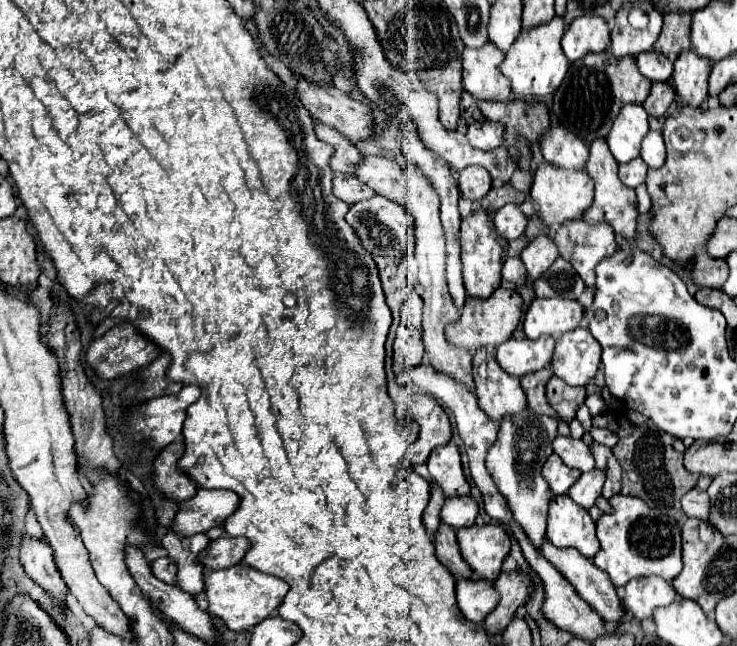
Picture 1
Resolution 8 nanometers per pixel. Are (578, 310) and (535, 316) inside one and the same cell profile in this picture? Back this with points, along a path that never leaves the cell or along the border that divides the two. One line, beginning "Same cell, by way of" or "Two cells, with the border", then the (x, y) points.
Same cell, by way of (571, 306), (540, 316)

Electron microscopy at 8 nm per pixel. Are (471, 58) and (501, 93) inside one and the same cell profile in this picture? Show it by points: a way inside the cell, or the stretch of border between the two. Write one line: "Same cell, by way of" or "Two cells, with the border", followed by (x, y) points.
Same cell, by way of (490, 76)

